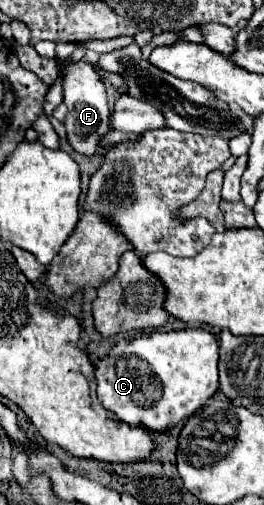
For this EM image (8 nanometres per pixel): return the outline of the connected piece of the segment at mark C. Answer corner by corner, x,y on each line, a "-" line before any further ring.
202,328
152,332
126,338
116,342
110,352
96,364
94,376
100,404
114,412
122,422
148,428
148,432
166,432
192,416
218,390
218,340
212,332

